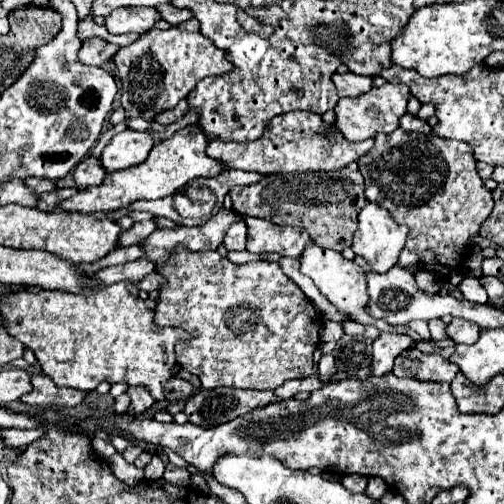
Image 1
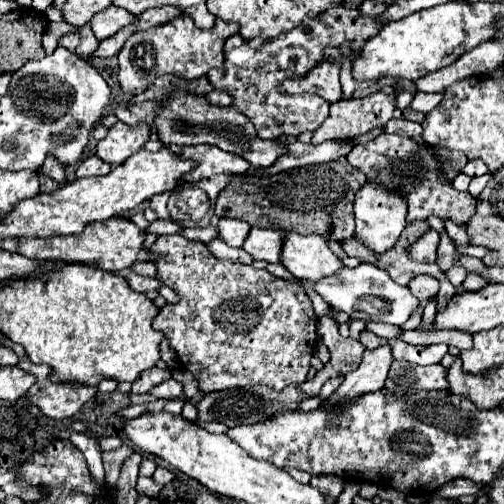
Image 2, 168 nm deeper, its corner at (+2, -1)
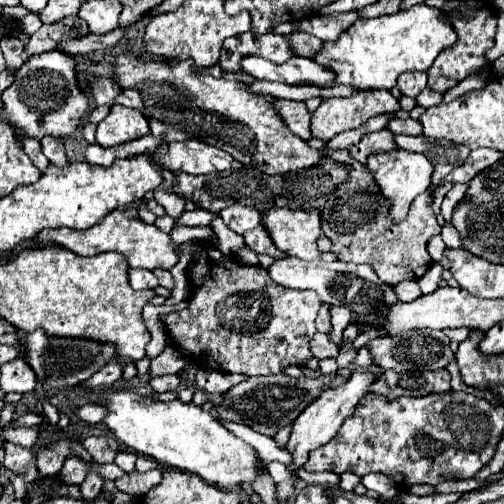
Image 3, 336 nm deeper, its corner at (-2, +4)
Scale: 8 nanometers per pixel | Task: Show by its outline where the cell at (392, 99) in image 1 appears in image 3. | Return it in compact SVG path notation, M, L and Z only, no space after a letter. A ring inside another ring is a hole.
M363 91L351 97L325 99L311 115L311 133L329 141L337 133L361 127L367 119L381 113L397 113L399 101L389 91Z

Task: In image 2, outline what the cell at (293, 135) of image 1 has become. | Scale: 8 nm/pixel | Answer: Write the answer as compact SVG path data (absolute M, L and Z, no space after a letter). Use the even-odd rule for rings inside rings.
M199 144L199 146L187 146L181 152L183 158L197 160L199 166L185 174L185 182L197 182L201 178L211 178L215 174L245 174L251 166L247 166L245 158L239 158L239 154L231 154L225 150L217 150L217 146Z

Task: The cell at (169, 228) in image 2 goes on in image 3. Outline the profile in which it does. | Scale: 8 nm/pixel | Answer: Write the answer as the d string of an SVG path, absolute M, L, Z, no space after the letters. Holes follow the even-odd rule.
M193 209L193 211L185 211L177 223L191 225L191 227L197 227L197 225L205 227L205 225L209 225L213 219L215 219L215 213L203 211L203 209Z

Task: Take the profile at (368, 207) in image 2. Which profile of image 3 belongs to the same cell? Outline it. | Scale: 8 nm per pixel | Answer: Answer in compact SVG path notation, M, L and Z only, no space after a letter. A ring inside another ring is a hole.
M395 149L391 153L375 153L367 159L367 167L375 175L375 181L377 181L379 189L383 191L383 197L391 203L391 217L395 223L399 223L399 221L403 221L403 217L407 217L411 201L419 193L427 191L427 187L431 185L433 165L421 153L411 153L405 149Z

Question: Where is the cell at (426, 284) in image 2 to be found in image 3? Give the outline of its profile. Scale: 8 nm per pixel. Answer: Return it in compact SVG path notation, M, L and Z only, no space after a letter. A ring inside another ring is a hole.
M411 279L411 281L401 281L401 283L395 285L393 289L395 289L395 295L399 297L399 301L415 301L415 299L421 295L419 283L417 283L415 279Z

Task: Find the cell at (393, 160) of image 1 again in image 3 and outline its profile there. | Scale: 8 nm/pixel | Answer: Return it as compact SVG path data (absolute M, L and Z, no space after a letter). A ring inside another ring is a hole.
M383 129L383 131L377 131L377 133L363 135L357 145L349 147L349 153L359 163L365 163L369 155L381 153L381 151L393 151L393 149L397 149L397 145L393 143L393 133L389 129Z

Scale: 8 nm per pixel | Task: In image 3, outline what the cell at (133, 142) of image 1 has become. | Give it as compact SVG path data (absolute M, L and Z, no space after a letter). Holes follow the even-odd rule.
M113 105L111 113L97 125L97 143L113 147L149 133L149 123L137 109Z

